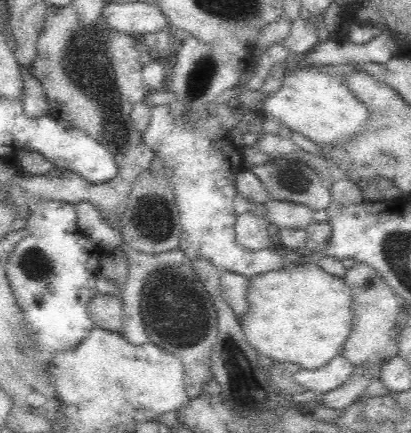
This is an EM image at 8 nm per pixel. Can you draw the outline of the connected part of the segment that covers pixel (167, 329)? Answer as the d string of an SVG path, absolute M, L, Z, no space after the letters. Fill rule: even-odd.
M183 263L159 267L155 273L151 273L143 287L141 313L145 333L149 335L147 341L179 357L179 361L185 367L185 391L189 399L199 397L203 393L203 385L213 379L209 361L219 337L219 325L215 303L211 301L211 295L207 293L205 285L197 279L191 265Z

